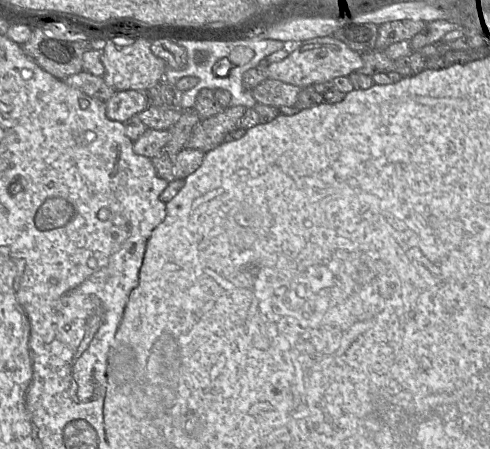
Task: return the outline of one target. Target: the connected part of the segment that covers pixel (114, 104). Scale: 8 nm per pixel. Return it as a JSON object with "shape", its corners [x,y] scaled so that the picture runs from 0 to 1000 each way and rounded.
{"shape":[[[284,200],[237,203],[216,227],[216,258],[253,272],[304,236],[296,205]]]}

